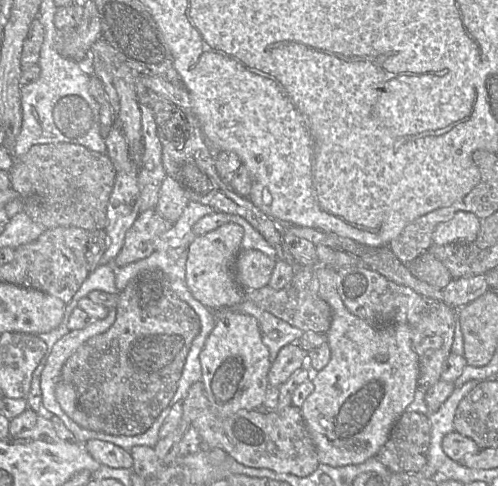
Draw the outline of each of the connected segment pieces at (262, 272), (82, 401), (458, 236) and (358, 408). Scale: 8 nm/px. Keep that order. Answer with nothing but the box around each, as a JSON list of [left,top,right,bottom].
[[236,249,277,291],[61,270,201,436],[432,211,481,244],[301,244,420,467]]

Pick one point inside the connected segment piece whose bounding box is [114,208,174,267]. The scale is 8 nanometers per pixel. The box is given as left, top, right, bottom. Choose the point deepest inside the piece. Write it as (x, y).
(140, 239)

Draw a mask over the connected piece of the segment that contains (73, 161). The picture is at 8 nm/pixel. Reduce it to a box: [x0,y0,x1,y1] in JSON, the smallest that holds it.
[9,143,116,232]

